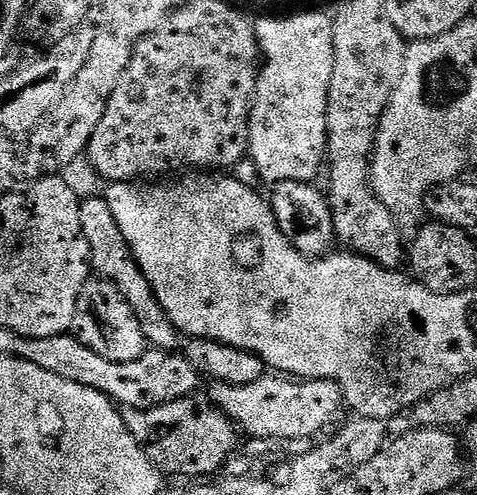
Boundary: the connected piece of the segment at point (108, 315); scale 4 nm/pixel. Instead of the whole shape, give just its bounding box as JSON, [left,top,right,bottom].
[70,278,146,362]

